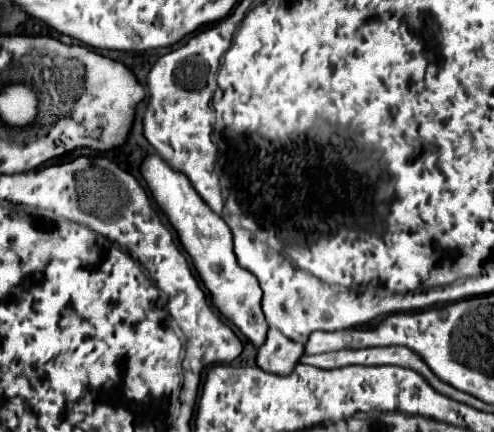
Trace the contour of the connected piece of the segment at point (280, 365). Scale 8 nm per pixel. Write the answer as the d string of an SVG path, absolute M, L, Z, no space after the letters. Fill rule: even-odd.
M277 328L267 330L265 342L257 350L257 364L273 374L287 374L299 362L303 354L303 344L287 340Z

